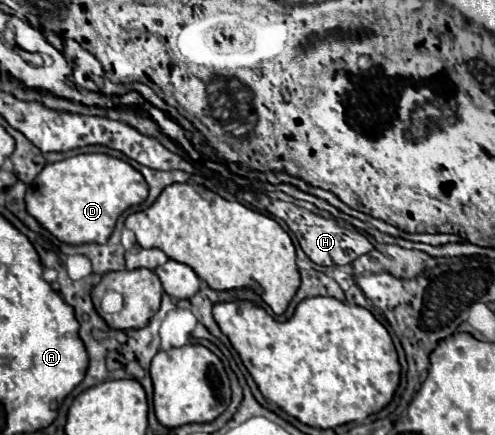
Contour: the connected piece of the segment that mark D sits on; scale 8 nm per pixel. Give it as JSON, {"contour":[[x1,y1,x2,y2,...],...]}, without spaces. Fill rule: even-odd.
{"contour":[[90,153,76,155,44,167,26,191,28,213,58,241,68,245,106,243,112,235,116,219,130,207,144,203,148,185,144,177,126,161]]}

